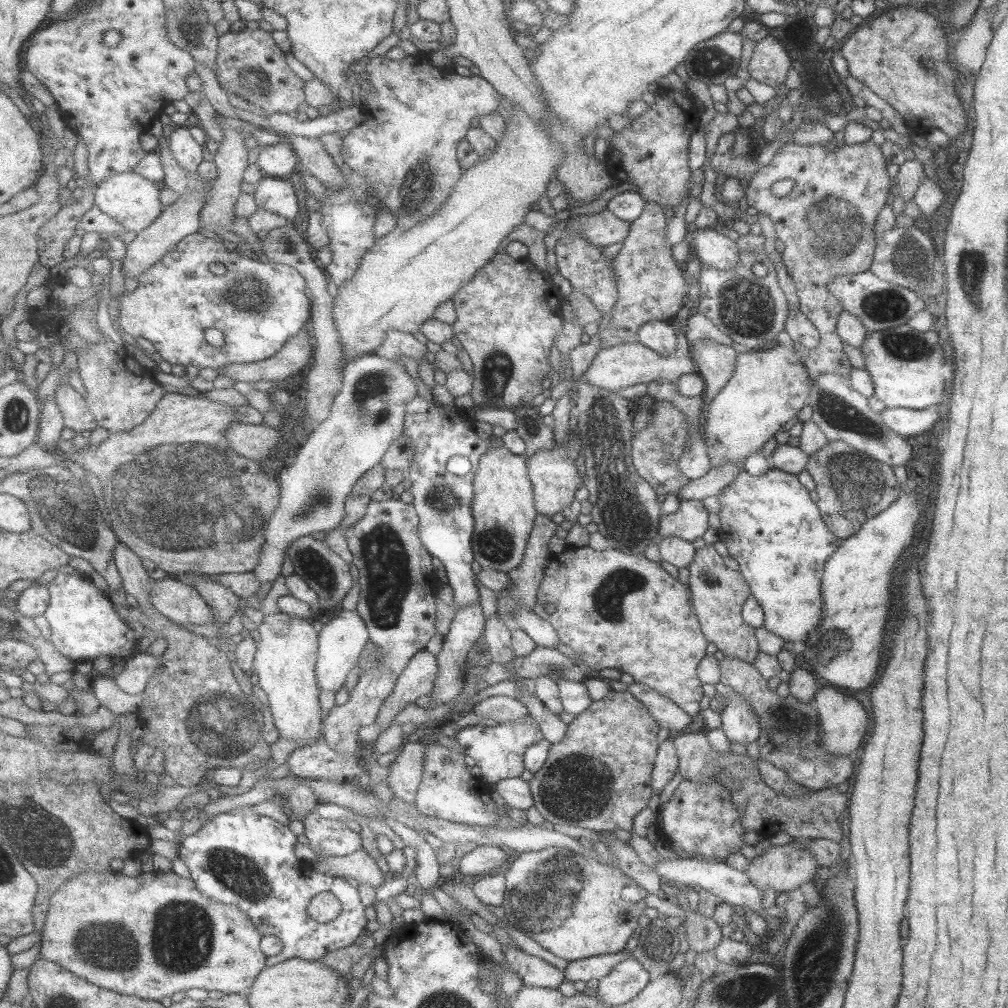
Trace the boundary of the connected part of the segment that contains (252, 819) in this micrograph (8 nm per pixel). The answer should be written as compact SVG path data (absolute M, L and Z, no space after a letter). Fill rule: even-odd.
M252 805L216 815L207 821L200 832L183 840L180 857L191 869L192 879L198 884L198 889L216 902L236 906L240 911L248 913L252 921L259 925L259 931L264 936L273 934L282 940L284 949L278 955L269 956L269 966L276 966L296 957L322 961L327 954L356 944L370 924L360 890L352 882L348 882L347 878L320 876L316 871L306 872L304 858L296 856L296 832L288 825L284 826L280 820L254 813L251 807ZM327 890L335 892L335 897L344 906L344 912L338 920L322 924L310 915L309 908L314 897Z

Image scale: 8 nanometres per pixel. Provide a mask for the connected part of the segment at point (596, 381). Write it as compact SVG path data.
M682 332L677 335L676 353L672 353L672 355L660 355L638 340L632 344L620 344L608 349L600 349L592 366L583 374L584 381L594 387L614 393L634 384L647 385L660 380L676 383L680 377L698 372L698 367L696 367L690 352L691 343Z

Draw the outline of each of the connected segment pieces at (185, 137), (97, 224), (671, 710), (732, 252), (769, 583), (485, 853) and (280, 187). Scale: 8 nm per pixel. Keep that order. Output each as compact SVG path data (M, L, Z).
M181 126L170 136L171 149L175 158L190 172L199 172L204 160L206 146L200 144L192 132L190 126Z
M98 203L91 211L86 213L86 216L81 220L81 226L87 232L98 232L102 236L116 236L126 241L127 246L130 246L134 240L138 238L137 231L128 230L120 221L110 214L106 214Z
M634 681L628 685L628 690L650 711L660 728L682 730L692 722L692 716L684 712L670 699L648 688L645 684Z
M716 227L696 231L691 246L702 264L728 270L739 263L740 247Z
M771 466L766 473L759 476L750 475L743 469L736 477L736 480L732 482L732 485L726 486L726 488L722 490L722 493L718 495L718 500L720 500L719 517L722 525L717 531L721 540L726 543L729 556L739 562L739 571L744 575L745 581L749 584L752 596L756 598L757 602L763 608L765 616L763 627L767 628L769 632L776 634L776 636L780 636L785 642L806 643L808 635L810 635L810 633L822 622L824 607L821 582L825 571L825 564L830 556L836 552L841 540L828 528L828 525L821 516L819 507L811 500L808 489L801 484L797 475L778 470L773 466Z
M493 844L471 849L461 860L461 877L482 878L488 875L505 873L513 865L513 861L510 860L513 857L511 855L511 851L504 852L502 848L494 846Z
M264 177L258 183L256 193L261 209L278 212L291 221L302 212L298 190L288 178Z

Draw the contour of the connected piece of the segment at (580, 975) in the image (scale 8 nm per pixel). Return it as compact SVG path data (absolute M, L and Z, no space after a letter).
M630 950L571 961L570 966L565 970L567 981L580 980L585 983L590 980L600 981L616 967L616 964L626 960L628 956L633 956Z

